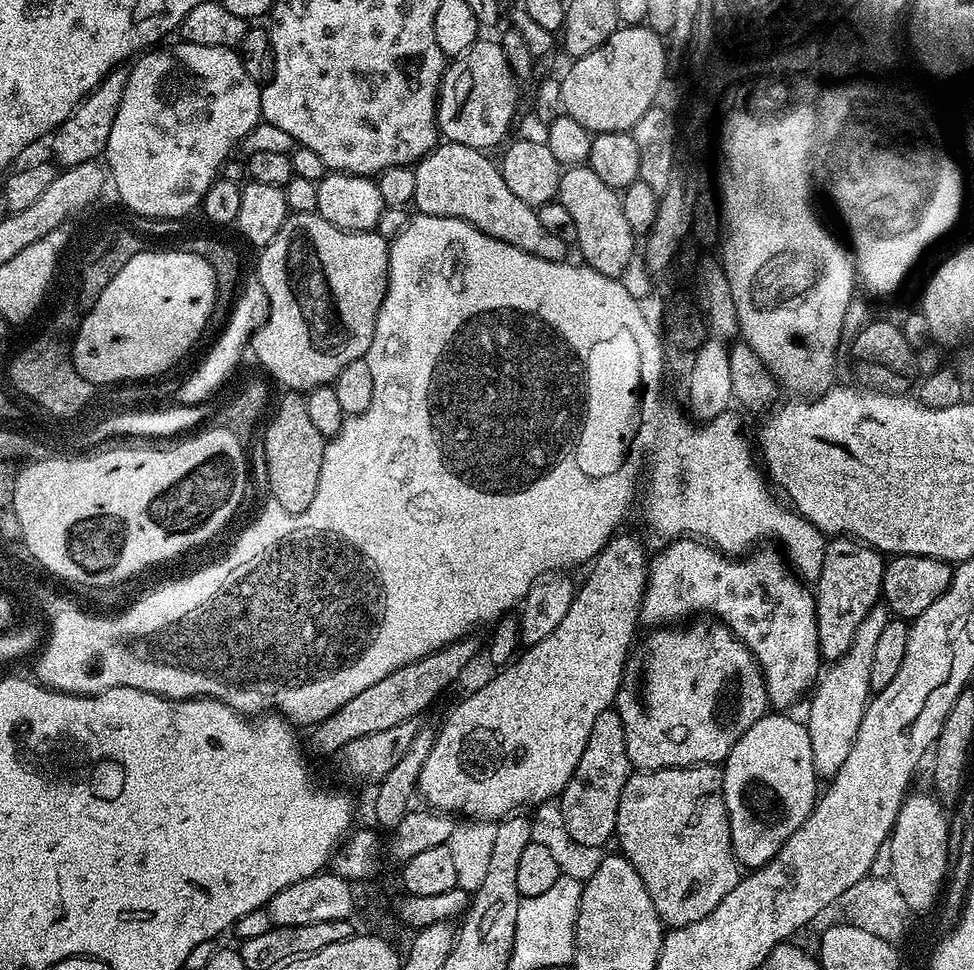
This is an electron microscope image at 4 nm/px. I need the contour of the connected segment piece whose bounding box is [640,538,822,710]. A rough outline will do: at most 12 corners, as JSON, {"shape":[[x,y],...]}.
{"shape":[[768,546],[651,557],[640,619],[707,614],[754,654],[769,705],[822,672],[813,589]]}

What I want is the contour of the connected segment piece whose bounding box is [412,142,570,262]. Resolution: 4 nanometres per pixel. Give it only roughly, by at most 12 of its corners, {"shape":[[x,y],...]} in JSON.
{"shape":[[437,143],[414,165],[421,216],[458,218],[561,262],[569,241],[487,151]]}

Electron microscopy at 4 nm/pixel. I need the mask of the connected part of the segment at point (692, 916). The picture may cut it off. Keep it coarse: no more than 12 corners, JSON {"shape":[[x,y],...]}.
{"shape":[[720,764],[633,771],[614,840],[669,929],[742,878]]}

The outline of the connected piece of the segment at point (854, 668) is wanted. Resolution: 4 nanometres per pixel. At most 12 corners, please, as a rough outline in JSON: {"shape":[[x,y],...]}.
{"shape":[[875,604],[850,650],[823,669],[806,727],[817,777],[858,738],[874,649],[890,613]]}

